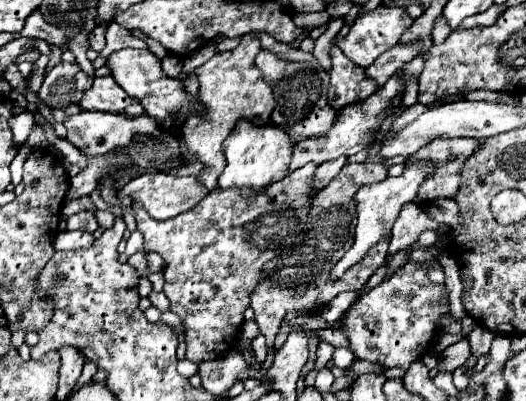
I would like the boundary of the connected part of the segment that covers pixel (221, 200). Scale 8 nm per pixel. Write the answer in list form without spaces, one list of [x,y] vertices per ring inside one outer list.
[[[308,163],[284,179],[260,189],[218,189],[208,193],[194,209],[166,221],[152,219],[140,205],[134,205],[134,215],[138,223],[138,231],[144,235],[144,249],[158,253],[164,261],[164,293],[170,299],[170,311],[176,313],[186,327],[186,357],[194,363],[206,359],[218,359],[228,353],[238,337],[240,325],[244,323],[244,311],[250,305],[250,293],[256,283],[264,279],[264,265],[278,257],[286,245],[284,239],[300,233],[300,227],[306,225],[308,211],[316,197],[314,189],[314,173],[318,165]]]

